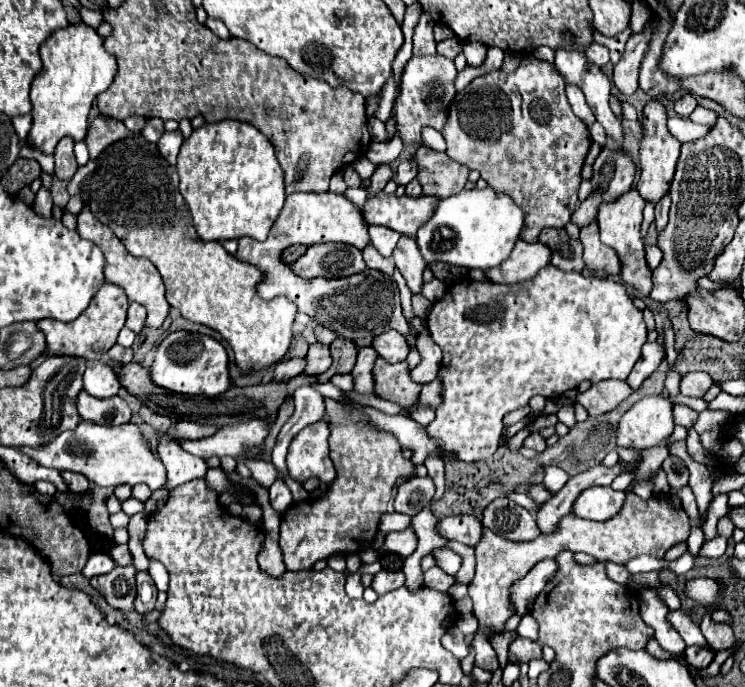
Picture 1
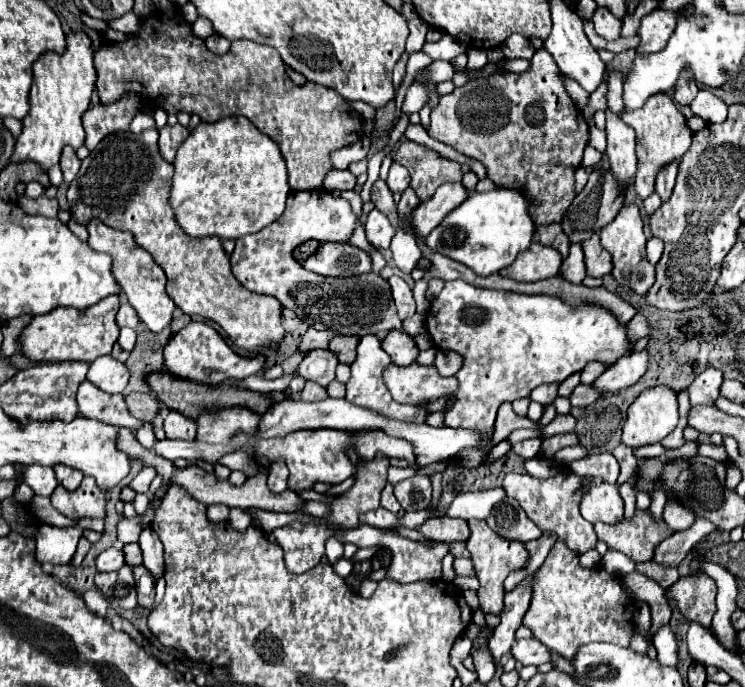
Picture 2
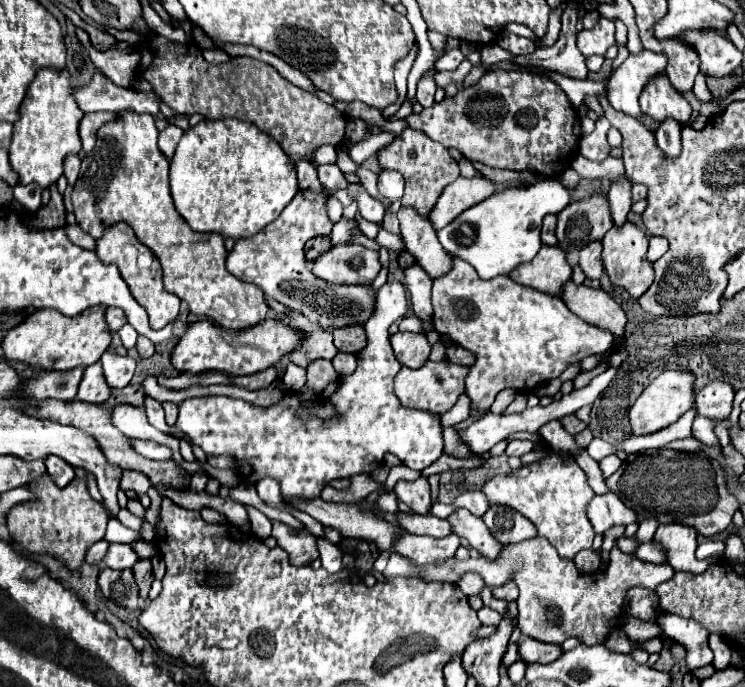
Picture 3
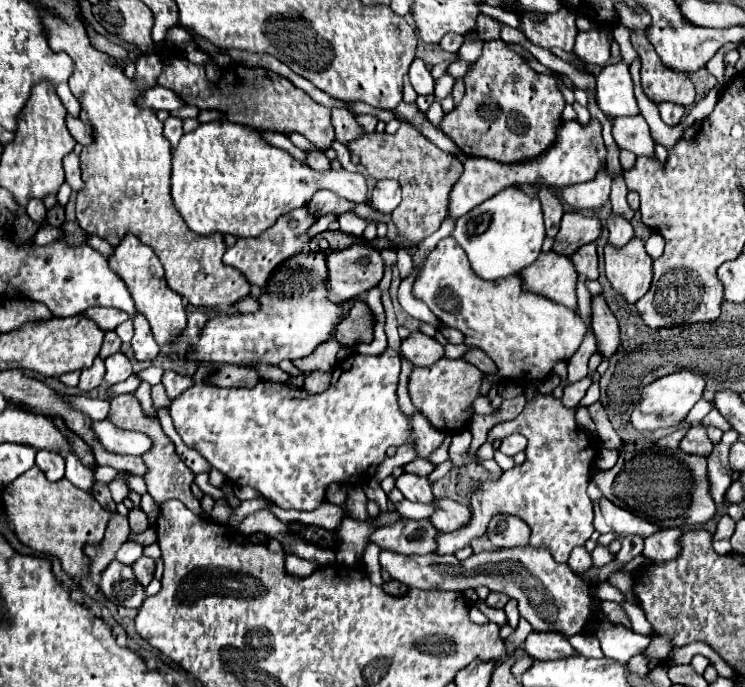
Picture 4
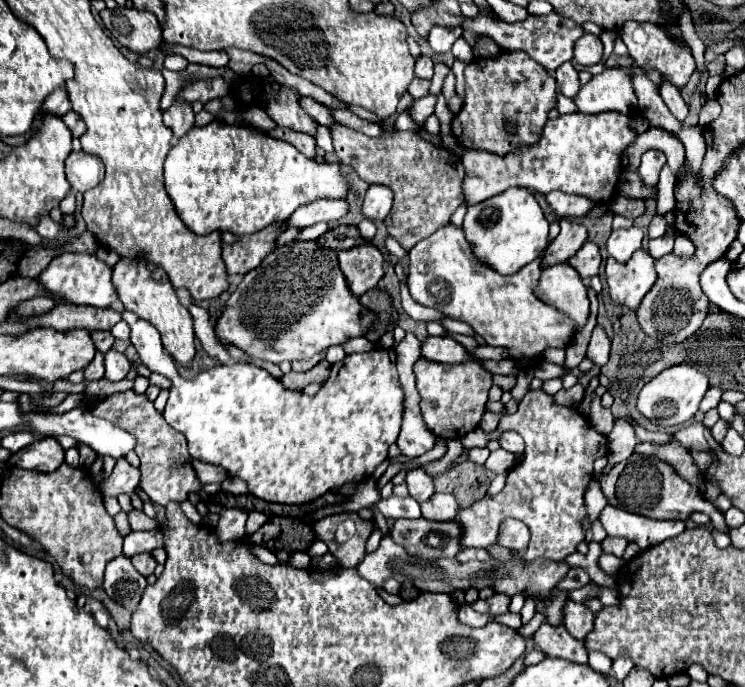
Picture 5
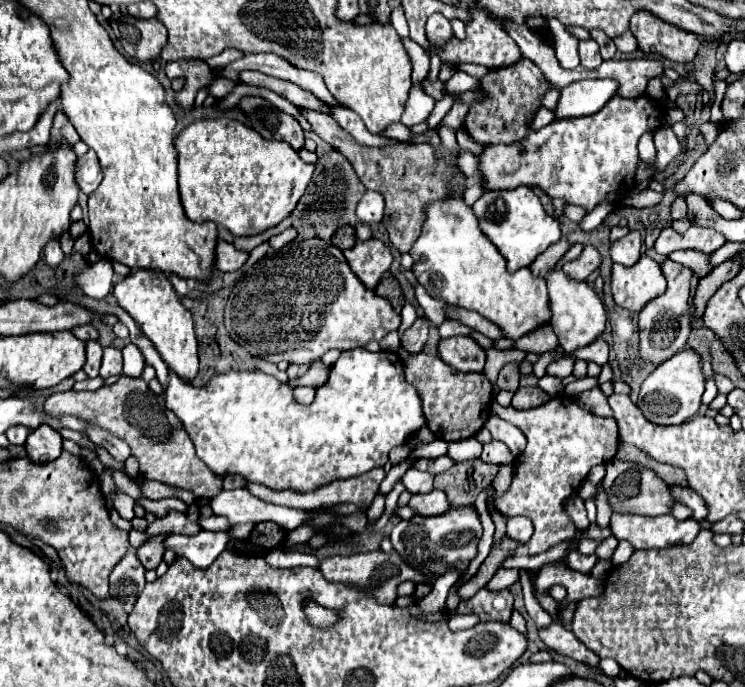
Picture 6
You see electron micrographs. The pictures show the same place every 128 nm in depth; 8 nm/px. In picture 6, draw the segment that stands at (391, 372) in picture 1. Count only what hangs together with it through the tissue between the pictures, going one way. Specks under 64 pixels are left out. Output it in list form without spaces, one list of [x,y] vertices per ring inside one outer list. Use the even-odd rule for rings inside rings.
[[[424,352],[406,358],[404,372],[406,380],[420,394],[426,426],[430,426],[436,438],[446,442],[472,438],[488,420],[492,402],[492,384],[482,372],[458,372],[452,366],[444,364],[438,356],[430,356]]]

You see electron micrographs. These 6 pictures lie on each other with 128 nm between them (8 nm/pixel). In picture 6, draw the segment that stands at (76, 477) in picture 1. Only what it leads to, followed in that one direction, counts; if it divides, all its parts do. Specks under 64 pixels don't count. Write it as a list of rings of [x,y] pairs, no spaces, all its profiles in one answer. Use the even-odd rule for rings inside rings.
[[[40,426],[30,432],[26,444],[28,460],[32,462],[52,462],[62,452],[62,436],[50,426]]]

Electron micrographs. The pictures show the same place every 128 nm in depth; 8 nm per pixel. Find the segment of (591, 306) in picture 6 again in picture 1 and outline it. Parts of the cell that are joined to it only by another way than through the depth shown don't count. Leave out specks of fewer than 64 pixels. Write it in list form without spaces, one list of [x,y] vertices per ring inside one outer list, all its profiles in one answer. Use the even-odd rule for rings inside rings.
[[[518,240],[516,248],[512,250],[512,256],[508,256],[508,260],[504,260],[504,264],[490,268],[484,274],[494,284],[526,282],[526,280],[532,280],[542,266],[550,264],[550,254],[552,252],[540,242],[528,244],[524,240]]]

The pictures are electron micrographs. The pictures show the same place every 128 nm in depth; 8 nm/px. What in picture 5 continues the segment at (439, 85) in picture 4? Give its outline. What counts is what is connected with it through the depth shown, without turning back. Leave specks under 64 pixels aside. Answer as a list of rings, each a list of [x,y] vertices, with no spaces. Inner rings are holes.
[[[442,92],[438,94],[438,102],[436,102],[436,110],[434,110],[434,114],[440,118],[440,124],[442,124],[440,134],[450,134],[450,124],[452,124],[454,114],[448,110],[448,104],[446,104]]]

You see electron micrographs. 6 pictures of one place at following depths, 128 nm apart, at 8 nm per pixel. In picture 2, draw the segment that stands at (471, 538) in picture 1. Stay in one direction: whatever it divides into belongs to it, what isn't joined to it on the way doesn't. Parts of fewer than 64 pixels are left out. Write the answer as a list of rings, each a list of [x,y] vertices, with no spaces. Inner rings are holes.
[[[432,516],[428,518],[420,530],[422,536],[436,540],[436,542],[466,542],[470,536],[468,522],[462,518],[450,518],[450,516]]]

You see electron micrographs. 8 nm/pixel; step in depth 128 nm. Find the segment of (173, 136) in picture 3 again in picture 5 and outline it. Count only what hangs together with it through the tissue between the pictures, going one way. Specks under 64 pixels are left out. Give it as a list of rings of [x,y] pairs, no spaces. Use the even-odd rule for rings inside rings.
[[[174,102],[172,108],[164,112],[164,124],[174,132],[176,138],[182,138],[194,126],[194,112],[188,110],[186,102]]]

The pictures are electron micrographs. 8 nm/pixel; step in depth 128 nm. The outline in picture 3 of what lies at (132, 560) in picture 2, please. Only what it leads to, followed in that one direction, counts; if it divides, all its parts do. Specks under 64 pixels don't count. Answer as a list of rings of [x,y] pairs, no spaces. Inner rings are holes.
[[[136,540],[130,544],[134,548],[134,552],[138,554],[138,558],[152,558],[158,550],[154,542],[144,542],[144,540]]]

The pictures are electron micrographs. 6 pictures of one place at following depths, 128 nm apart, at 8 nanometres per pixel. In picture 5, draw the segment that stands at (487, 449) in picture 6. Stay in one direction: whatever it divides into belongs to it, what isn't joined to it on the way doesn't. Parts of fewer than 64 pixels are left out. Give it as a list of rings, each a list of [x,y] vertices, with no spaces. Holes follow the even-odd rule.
[[[498,448],[496,452],[490,454],[490,470],[494,470],[496,474],[508,474],[516,464],[516,456]]]

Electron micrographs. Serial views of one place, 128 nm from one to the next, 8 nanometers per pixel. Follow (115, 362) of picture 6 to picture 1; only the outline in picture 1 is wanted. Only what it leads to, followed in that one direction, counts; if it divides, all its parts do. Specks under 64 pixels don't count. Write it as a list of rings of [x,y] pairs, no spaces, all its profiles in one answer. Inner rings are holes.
[[[104,360],[88,362],[88,368],[84,372],[84,390],[90,396],[96,396],[100,400],[116,396],[120,390],[120,380],[114,374],[112,368]]]

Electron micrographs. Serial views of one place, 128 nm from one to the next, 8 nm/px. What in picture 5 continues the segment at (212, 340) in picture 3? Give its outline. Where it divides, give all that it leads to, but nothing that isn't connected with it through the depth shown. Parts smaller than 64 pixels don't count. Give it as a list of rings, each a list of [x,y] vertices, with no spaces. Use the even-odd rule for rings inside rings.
[[[294,242],[272,252],[260,268],[248,272],[238,288],[230,294],[226,310],[218,318],[214,332],[220,344],[236,346],[250,358],[262,358],[272,364],[282,360],[306,360],[318,352],[328,350],[334,344],[342,344],[348,338],[364,336],[368,326],[374,322],[374,314],[360,306],[358,298],[350,294],[348,284],[338,268],[336,252],[318,246],[318,242]]]

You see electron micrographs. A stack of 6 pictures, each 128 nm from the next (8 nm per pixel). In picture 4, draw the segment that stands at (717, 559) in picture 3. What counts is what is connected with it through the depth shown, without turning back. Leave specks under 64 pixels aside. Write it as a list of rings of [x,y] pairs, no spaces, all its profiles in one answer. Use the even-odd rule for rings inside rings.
[[[660,528],[660,532],[654,532],[652,536],[648,536],[648,540],[644,542],[644,556],[650,558],[650,562],[666,562],[666,560],[674,560],[680,556],[680,538],[682,538],[682,530],[680,528]]]

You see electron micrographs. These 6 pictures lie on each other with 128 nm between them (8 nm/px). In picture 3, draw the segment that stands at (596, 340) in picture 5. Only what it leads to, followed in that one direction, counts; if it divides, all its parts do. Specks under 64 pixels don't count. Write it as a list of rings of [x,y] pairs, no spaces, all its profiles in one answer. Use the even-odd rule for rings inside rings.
[[[572,280],[564,284],[564,292],[560,294],[560,300],[568,306],[570,312],[580,316],[582,320],[588,320],[590,324],[596,324],[600,328],[610,330],[616,338],[622,338],[624,326],[626,326],[626,314],[616,304],[608,292],[602,288],[588,288],[588,286],[576,286]]]

